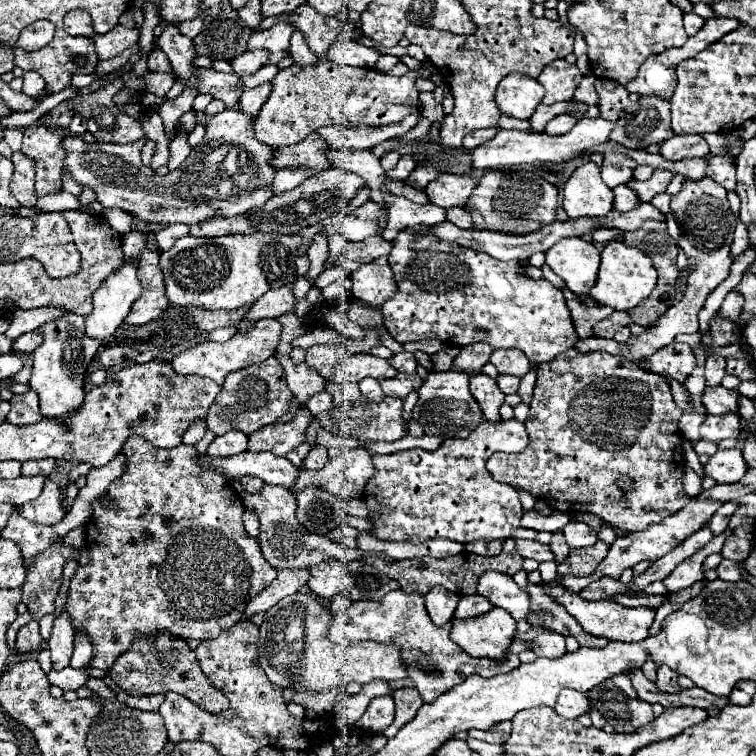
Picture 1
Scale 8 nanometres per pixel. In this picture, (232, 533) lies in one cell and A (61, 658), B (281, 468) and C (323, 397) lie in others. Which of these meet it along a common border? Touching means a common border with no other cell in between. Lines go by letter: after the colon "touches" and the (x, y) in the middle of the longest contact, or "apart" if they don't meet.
A: touches (70, 621)
B: touches (205, 467)
C: apart

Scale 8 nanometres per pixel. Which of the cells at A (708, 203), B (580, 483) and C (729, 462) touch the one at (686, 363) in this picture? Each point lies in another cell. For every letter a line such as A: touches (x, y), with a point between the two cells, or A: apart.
A: touches (659, 349)
B: touches (657, 374)
C: apart

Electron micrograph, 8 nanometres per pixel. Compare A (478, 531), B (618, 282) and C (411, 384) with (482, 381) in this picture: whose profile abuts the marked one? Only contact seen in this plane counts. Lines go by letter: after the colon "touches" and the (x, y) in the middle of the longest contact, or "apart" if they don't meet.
A: touches (491, 422)
B: apart
C: apart

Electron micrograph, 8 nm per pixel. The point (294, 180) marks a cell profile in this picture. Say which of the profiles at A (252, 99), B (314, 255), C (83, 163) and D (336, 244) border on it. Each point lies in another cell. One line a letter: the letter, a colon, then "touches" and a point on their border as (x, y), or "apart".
A: apart
B: apart
C: touches (271, 183)
D: apart

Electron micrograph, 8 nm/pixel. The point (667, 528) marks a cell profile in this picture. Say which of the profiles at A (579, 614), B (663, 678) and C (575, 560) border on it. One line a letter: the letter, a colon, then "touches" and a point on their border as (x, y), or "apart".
A: touches (565, 588)
B: apart
C: touches (589, 573)

